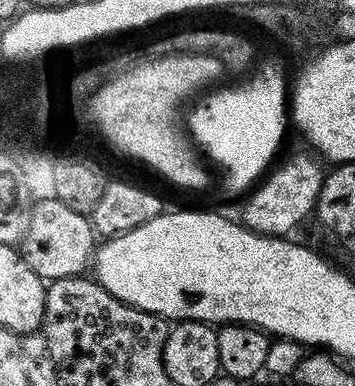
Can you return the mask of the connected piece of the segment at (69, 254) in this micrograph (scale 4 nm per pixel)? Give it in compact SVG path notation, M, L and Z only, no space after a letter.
M49 197L31 206L26 234L20 245L20 252L28 267L45 281L83 274L96 248L96 233L91 220L70 209L55 197Z

